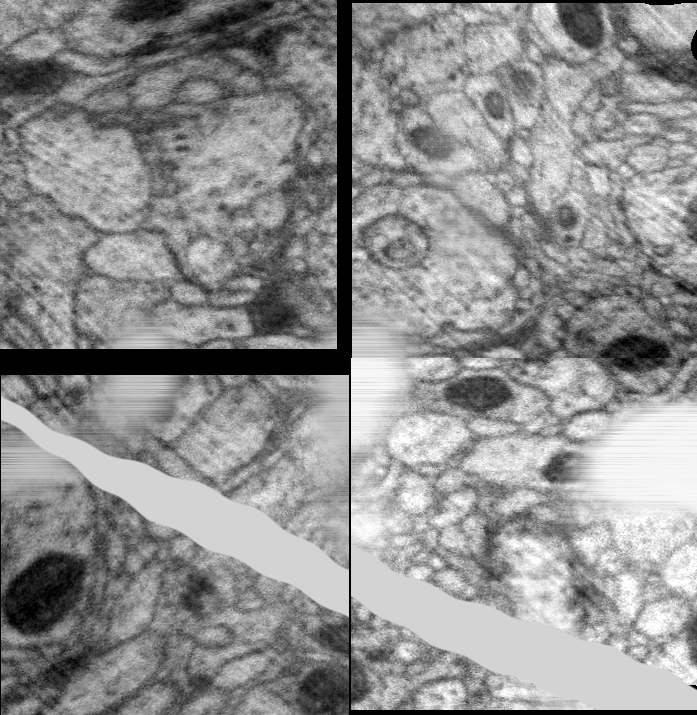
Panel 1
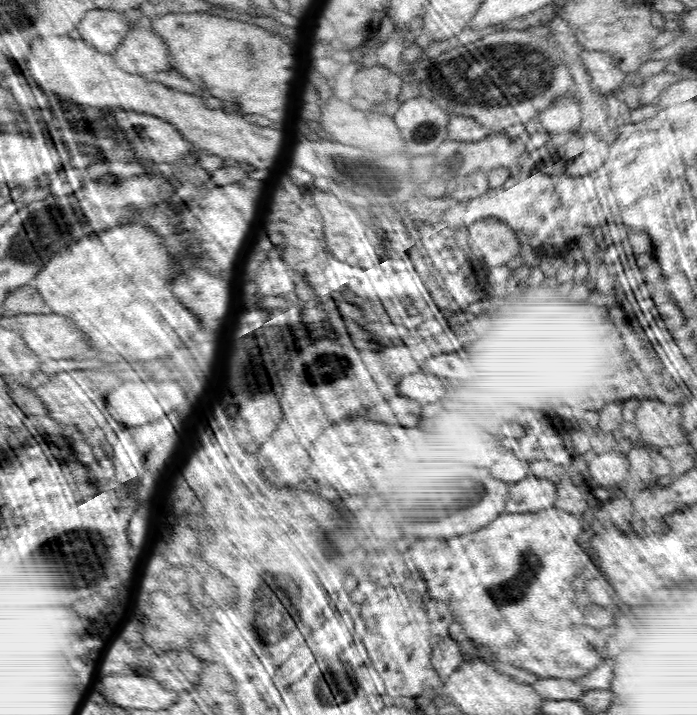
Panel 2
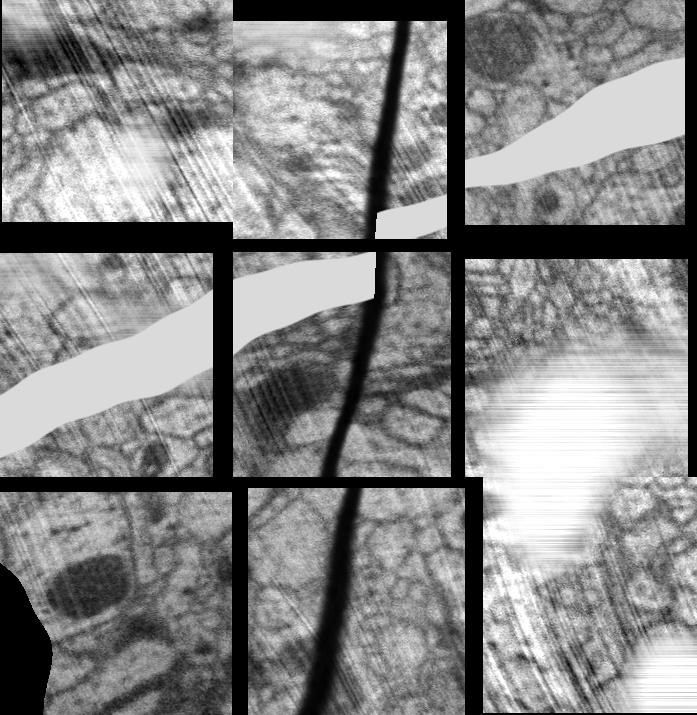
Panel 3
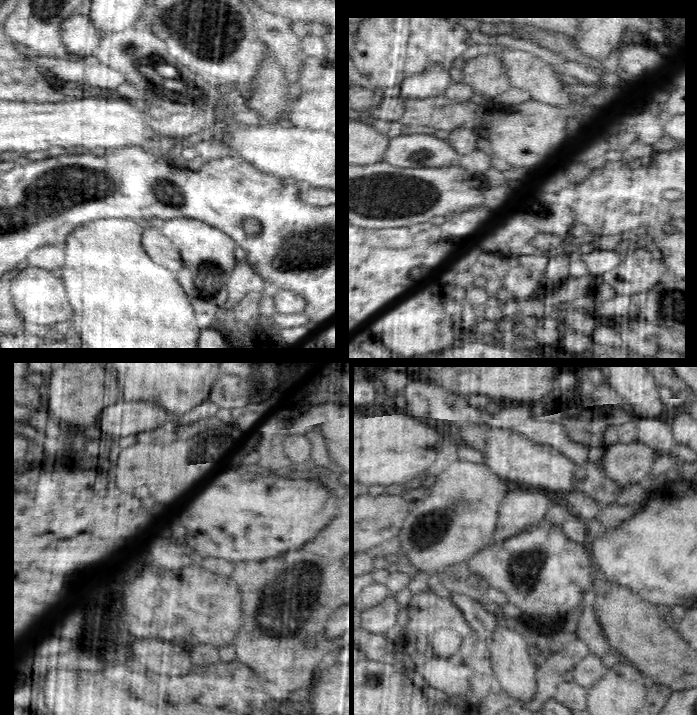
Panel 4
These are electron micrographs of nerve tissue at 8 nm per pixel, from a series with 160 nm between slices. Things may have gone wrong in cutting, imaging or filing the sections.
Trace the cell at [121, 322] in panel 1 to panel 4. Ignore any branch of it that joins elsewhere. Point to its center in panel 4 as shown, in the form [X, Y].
[77, 396]

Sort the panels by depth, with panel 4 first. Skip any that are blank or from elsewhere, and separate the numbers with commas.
4, 2, 3, 1

